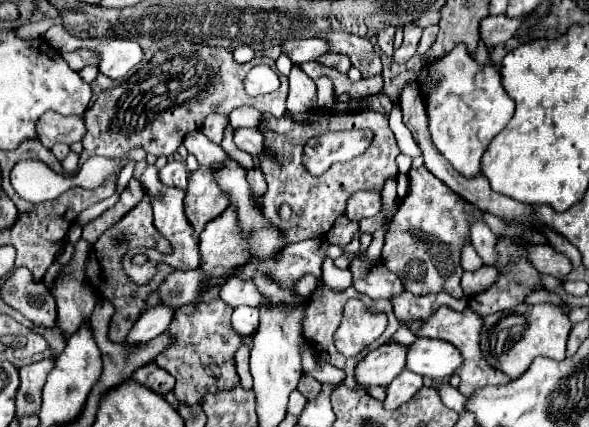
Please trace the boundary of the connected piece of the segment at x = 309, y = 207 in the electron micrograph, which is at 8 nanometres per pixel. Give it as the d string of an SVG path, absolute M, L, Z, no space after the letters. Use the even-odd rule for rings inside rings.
M311 110L303 114L291 114L285 112L280 118L273 118L271 114L265 114L261 118L261 132L265 134L265 140L275 146L279 162L271 162L267 158L261 158L261 170L267 180L267 194L263 198L263 208L265 216L285 232L289 242L299 242L307 238L321 238L329 232L333 222L345 212L345 204L351 198L351 194L359 190L369 190L369 188L383 188L383 182L389 176L397 174L397 164L395 158L399 154L397 142L393 132L389 130L387 118L379 112L347 112L347 114L335 114L331 110ZM351 128L363 128L375 132L369 148L365 150L363 156L357 156L349 162L343 164L333 164L325 174L321 176L311 176L301 162L303 148L307 140L321 136L323 132L333 132L333 130L351 130ZM283 204L291 204L291 218L283 220L279 216L279 208Z

